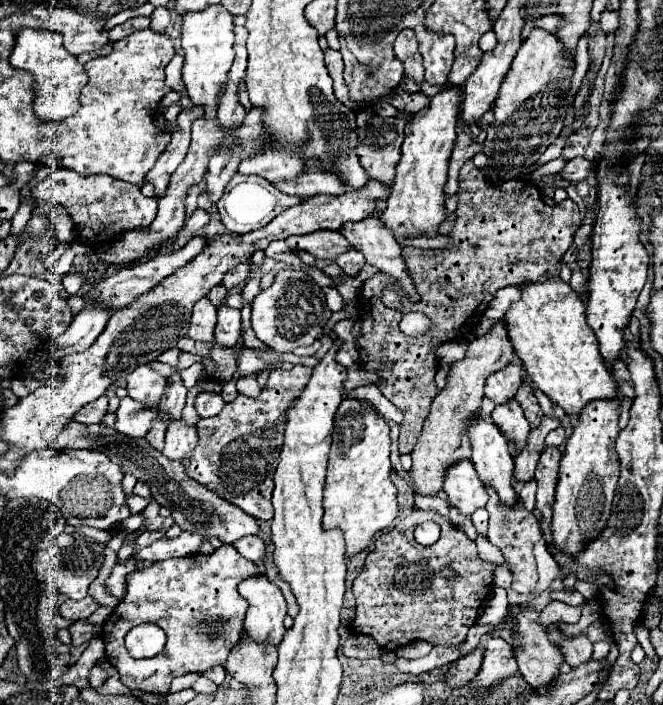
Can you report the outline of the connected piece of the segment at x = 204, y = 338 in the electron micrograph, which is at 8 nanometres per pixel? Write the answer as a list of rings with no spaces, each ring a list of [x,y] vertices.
[[[208,298],[198,300],[192,312],[192,324],[188,336],[200,342],[214,342],[214,326],[216,326],[216,308]]]

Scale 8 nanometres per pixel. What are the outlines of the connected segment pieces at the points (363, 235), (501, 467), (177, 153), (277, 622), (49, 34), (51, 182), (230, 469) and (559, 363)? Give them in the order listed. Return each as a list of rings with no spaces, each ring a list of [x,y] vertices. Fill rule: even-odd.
[[[376,212],[370,214],[368,218],[360,220],[360,222],[344,224],[340,228],[340,232],[348,238],[348,242],[358,252],[364,254],[368,264],[376,266],[380,272],[394,276],[412,302],[420,300],[416,290],[412,290],[412,280],[410,280],[406,264],[400,256],[398,242],[394,240],[392,232],[388,232],[388,228],[380,222]]]
[[[474,418],[468,426],[468,434],[470,434],[470,442],[472,442],[472,464],[482,480],[484,486],[492,486],[498,494],[500,504],[514,508],[514,504],[518,502],[518,494],[514,490],[514,460],[510,456],[508,450],[508,442],[504,440],[504,434],[498,432],[496,424],[486,422],[484,418]]]
[[[194,108],[192,112],[182,110],[182,114],[178,116],[180,132],[172,132],[172,142],[168,144],[168,148],[164,150],[164,154],[158,158],[158,162],[154,164],[154,168],[146,174],[144,183],[150,182],[150,184],[154,184],[154,190],[156,190],[158,198],[166,190],[172,172],[178,168],[178,164],[186,156],[186,150],[188,150],[188,144],[190,144],[190,126],[192,126],[192,120],[198,118],[198,116],[202,116],[202,114],[204,114],[202,108]]]
[[[264,574],[252,576],[238,586],[240,596],[244,596],[250,604],[244,620],[246,632],[254,640],[262,640],[264,644],[278,646],[284,636],[284,616],[286,616],[286,600],[276,584],[272,584]]]
[[[22,28],[16,32],[16,46],[12,52],[12,66],[26,70],[34,74],[34,90],[36,90],[36,100],[34,100],[34,112],[42,120],[62,120],[68,114],[74,114],[78,108],[78,96],[80,88],[86,84],[88,76],[84,72],[84,66],[66,52],[62,44],[62,34],[54,30],[36,30],[36,28]]]
[[[56,168],[48,178],[44,178],[32,188],[30,200],[20,204],[18,212],[12,218],[12,232],[10,232],[12,236],[20,236],[24,232],[32,216],[32,210],[38,206],[38,202],[44,200],[52,200],[70,212],[78,228],[78,236],[82,240],[110,240],[118,236],[118,232],[122,230],[148,226],[156,216],[156,204],[158,204],[156,198],[142,196],[138,186],[124,184],[122,180],[116,180],[112,176],[100,176],[100,174],[82,176],[68,168]]]
[[[296,364],[292,370],[276,368],[258,398],[248,398],[238,394],[238,398],[226,404],[220,416],[200,418],[196,424],[198,446],[192,460],[186,460],[186,472],[196,482],[204,484],[220,498],[242,508],[256,520],[272,520],[272,490],[274,472],[278,466],[280,450],[284,444],[284,418],[288,408],[300,398],[312,376],[312,368]]]
[[[560,278],[522,284],[522,298],[510,304],[504,314],[504,326],[534,386],[566,414],[578,416],[588,402],[616,396],[616,382],[598,352],[592,328],[586,324],[586,306]]]

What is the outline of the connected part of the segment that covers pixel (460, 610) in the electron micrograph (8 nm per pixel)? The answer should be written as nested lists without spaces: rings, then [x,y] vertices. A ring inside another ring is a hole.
[[[412,510],[410,516],[400,520],[394,530],[384,532],[376,538],[374,552],[368,554],[366,566],[362,574],[352,582],[352,592],[356,598],[356,616],[352,620],[352,630],[356,634],[368,634],[374,638],[374,642],[384,650],[396,650],[400,646],[406,646],[416,640],[426,640],[432,646],[458,646],[466,640],[468,628],[478,620],[482,604],[490,592],[492,586],[492,574],[494,564],[488,564],[480,560],[476,552],[476,544],[468,540],[468,536],[462,530],[452,528],[442,516],[436,512],[424,512],[424,510]],[[424,520],[436,520],[442,528],[440,540],[432,546],[420,546],[414,540],[414,528]],[[444,568],[450,568],[454,572],[452,580],[446,580],[440,572]]]

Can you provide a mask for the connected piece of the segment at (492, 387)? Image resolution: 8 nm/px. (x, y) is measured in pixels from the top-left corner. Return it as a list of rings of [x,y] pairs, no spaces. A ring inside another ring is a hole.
[[[508,364],[508,368],[488,376],[486,380],[486,396],[496,404],[510,402],[522,384],[522,366]]]

